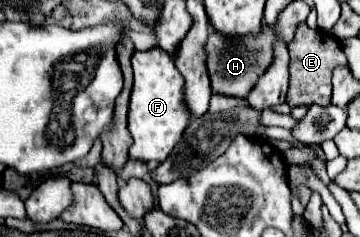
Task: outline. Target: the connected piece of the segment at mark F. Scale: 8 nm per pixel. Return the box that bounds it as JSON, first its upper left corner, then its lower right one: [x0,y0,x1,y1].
[129,47,191,161]

